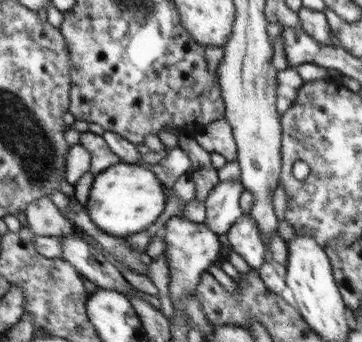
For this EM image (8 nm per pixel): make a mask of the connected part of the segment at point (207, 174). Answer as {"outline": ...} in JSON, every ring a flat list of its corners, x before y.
{"outline":[[183,139,181,147,191,158,192,167,188,174,196,187,196,199,205,203,209,192,220,182,217,170,211,164,210,154,192,139]]}

